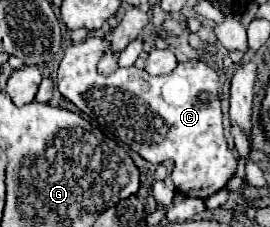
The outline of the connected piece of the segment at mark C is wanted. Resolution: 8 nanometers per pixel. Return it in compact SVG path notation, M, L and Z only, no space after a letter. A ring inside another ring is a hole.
M88 37L82 43L74 43L66 49L64 59L60 61L58 73L56 73L56 85L62 97L72 101L80 111L84 111L92 121L98 123L100 131L108 137L114 137L128 145L132 151L142 155L146 161L158 165L166 159L174 161L172 181L176 189L182 195L188 197L200 197L206 199L212 193L226 187L226 183L236 175L238 161L234 153L226 145L226 137L222 133L222 111L220 111L220 75L208 67L204 61L186 61L178 63L178 67L170 75L162 77L150 77L144 69L128 67L128 69L116 69L108 77L100 75L96 71L98 59L102 57L102 51L108 49L102 37Z

